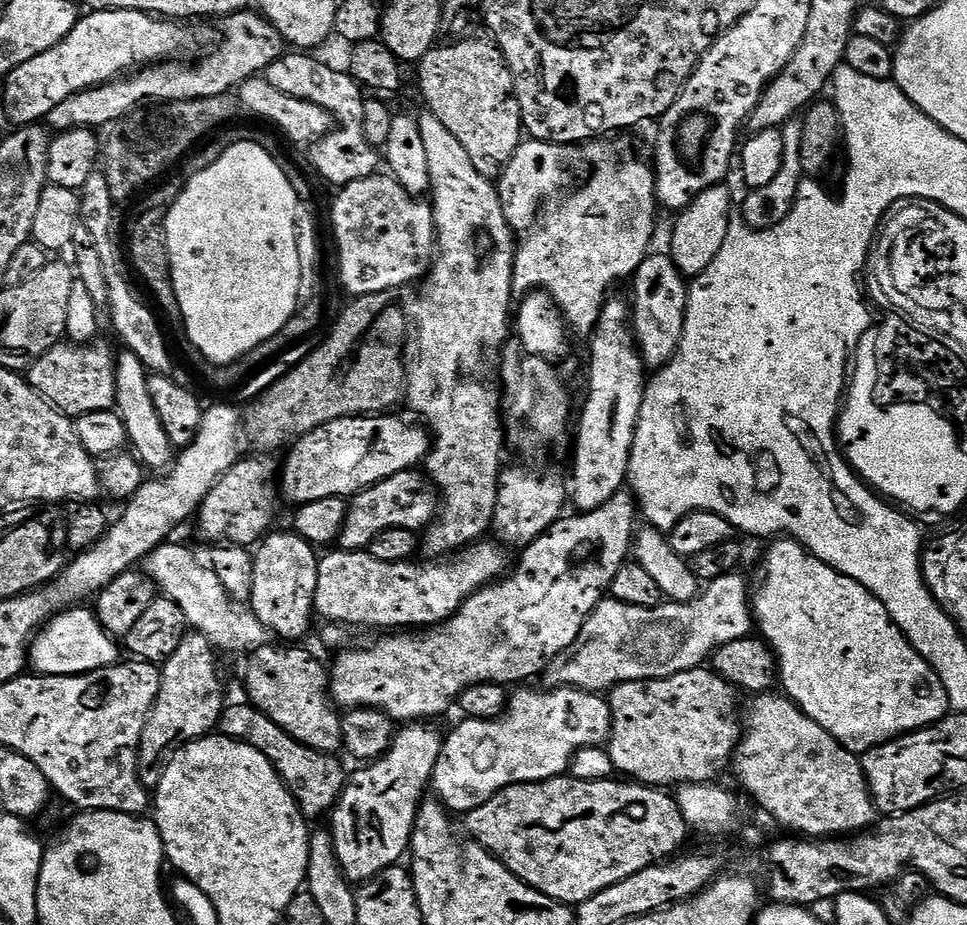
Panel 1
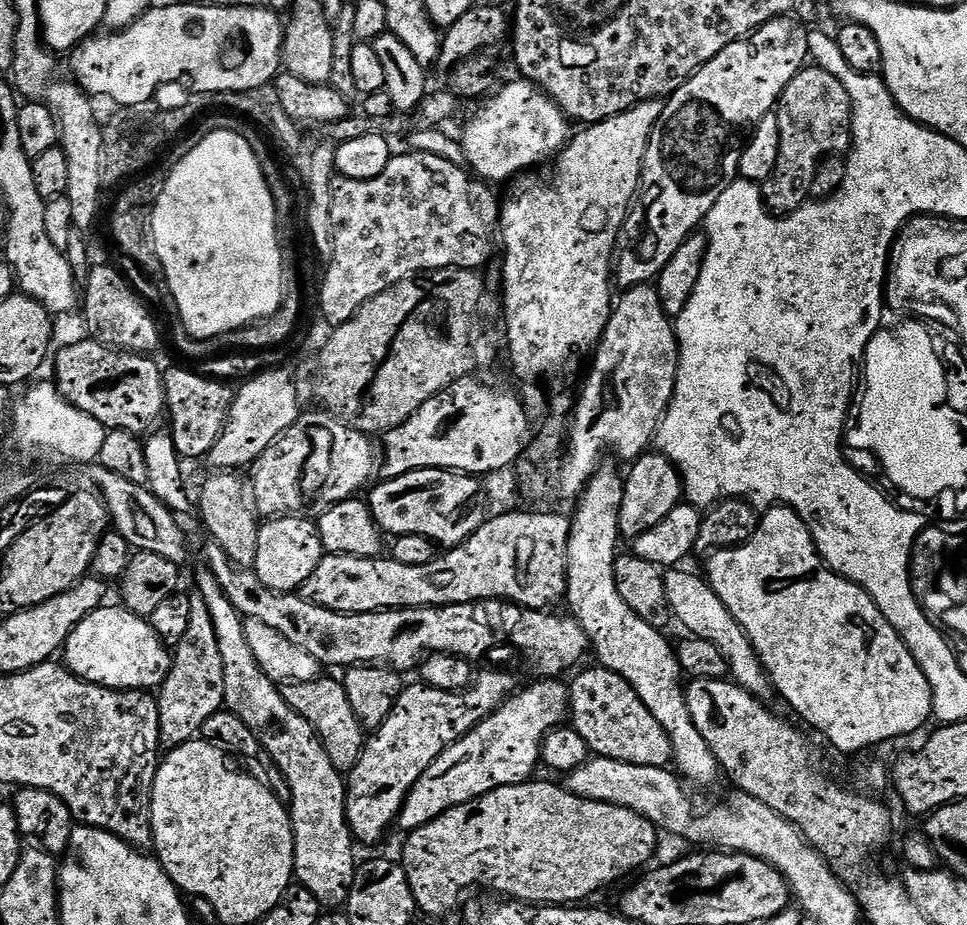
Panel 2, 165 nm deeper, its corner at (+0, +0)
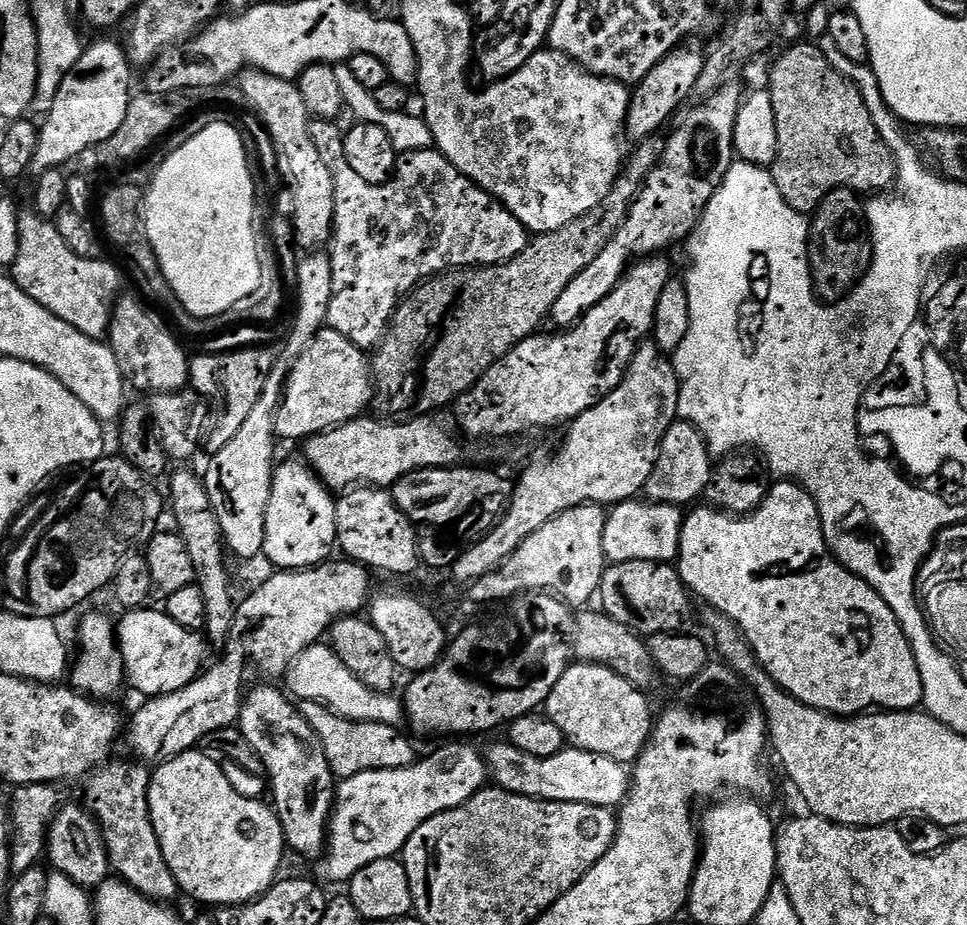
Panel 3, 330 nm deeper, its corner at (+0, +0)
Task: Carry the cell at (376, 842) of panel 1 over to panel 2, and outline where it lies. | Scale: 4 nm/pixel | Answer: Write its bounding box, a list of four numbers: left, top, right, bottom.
[344,672,518,844]

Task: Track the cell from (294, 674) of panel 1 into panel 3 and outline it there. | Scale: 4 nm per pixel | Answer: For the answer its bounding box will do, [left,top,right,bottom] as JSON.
[298,700,418,778]

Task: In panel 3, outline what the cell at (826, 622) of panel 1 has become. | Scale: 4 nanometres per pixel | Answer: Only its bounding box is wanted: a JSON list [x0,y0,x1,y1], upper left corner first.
[678,482,924,718]

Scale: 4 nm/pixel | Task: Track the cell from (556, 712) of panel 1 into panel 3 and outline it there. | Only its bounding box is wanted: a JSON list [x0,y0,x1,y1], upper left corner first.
[319,744,486,882]

